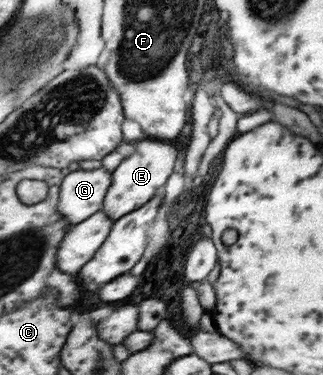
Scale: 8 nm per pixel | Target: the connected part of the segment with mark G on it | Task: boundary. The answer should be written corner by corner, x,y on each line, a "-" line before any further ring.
103,166
92,170
74,170
64,178
58,211
68,225
86,221
104,209
106,194
114,182
114,173

